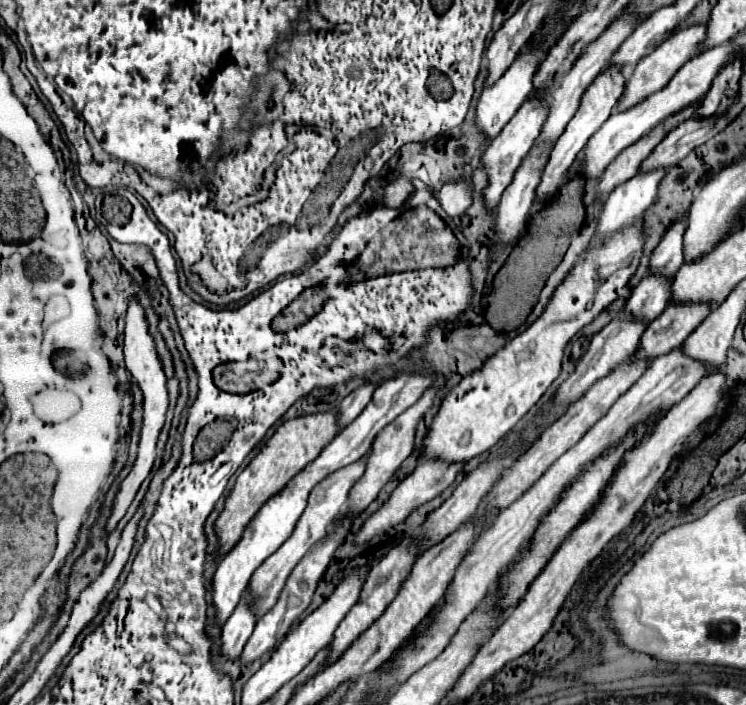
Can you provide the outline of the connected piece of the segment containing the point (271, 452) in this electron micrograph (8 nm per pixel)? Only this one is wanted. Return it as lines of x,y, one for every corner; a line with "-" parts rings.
317,412
317,414
299,416
299,418
283,422
275,430
275,434
261,448
261,452
239,474
231,494
225,500
225,508
215,522
215,532
219,538
219,544
217,544
217,556
219,558
223,558
241,540
247,524
259,512
259,508
269,498
273,498
277,492
281,492
285,488
285,484
297,472
301,472
309,462
313,462
317,458
317,454
321,454
325,444
329,444
337,436
337,432
339,432
337,412

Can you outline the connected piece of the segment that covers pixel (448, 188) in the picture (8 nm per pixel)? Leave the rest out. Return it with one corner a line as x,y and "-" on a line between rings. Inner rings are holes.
457,180
457,184
445,184
439,190
439,204
449,218
463,214
469,204
469,184
465,180

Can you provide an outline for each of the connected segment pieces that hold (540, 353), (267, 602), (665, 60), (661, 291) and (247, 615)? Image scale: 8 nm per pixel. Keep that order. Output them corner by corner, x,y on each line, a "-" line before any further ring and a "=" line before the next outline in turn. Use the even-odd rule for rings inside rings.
637,220
633,228
621,230
605,246
583,252
575,268
555,290
545,312
523,334
509,340
495,356
491,356
481,370
475,370
451,388
427,430
423,458
439,454
449,462
471,460
491,450
537,404
561,372
561,358
567,342
583,326
591,324
635,274
643,248
641,226
641,220
=
361,456
357,462
349,464
349,466
343,466
335,472
331,472
329,476
325,476
319,484
315,484
315,488
311,490
309,494
309,504
305,508
305,512
301,514
301,520
297,522
293,534
289,536
289,540
285,540
285,544
273,554
269,556
251,576
251,582
249,582
249,588
247,588
247,604
249,608
253,610
253,614
257,616
257,620
261,616
265,616
279,600
279,594
285,586
285,580
289,578
289,572
297,566
297,562
311,550
311,546
321,540
329,526
333,524
337,512
341,512
341,508
345,508
345,502
347,502
347,494
349,490
353,488
353,484
363,476
365,472
365,466
367,466
367,456
=
685,24
681,30
677,30
675,34
669,36
669,40
661,42
659,48
655,48
655,52
647,54
645,60
639,60
639,64
633,68
629,80
627,80
627,88
623,92
623,96
619,98
615,110
617,112
625,112
629,108
633,108
635,104
643,102
647,96
651,96
653,92
661,90
669,78
693,56
693,48
697,48
697,44
705,40
705,24
=
645,276
635,288
631,298
627,300
625,314
641,320
643,324
651,324
663,310
669,306
669,280
661,280
661,276
=
243,598
241,604
237,606
237,612
233,612
233,616
227,620
221,632
221,654
235,660
241,654
245,642
249,640
253,628
255,620
249,608
245,608
245,598

